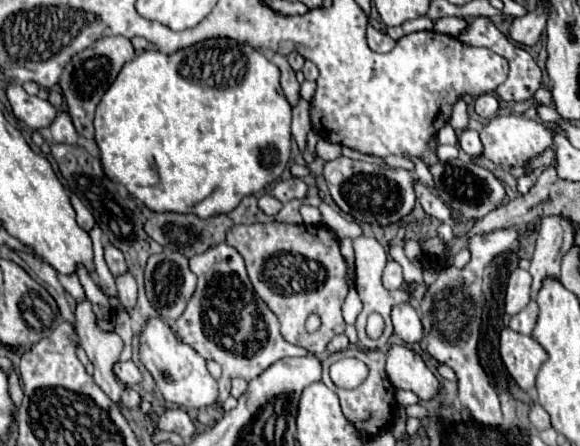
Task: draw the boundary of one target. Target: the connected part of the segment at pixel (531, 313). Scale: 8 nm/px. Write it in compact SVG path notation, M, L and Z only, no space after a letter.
M531 301L523 311L519 311L517 315L511 317L511 323L509 327L517 333L523 333L523 335L531 335L533 327L535 327L535 321L537 321L537 303Z

